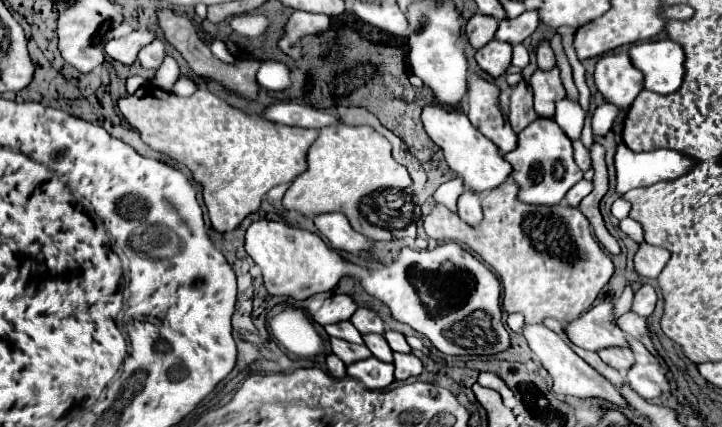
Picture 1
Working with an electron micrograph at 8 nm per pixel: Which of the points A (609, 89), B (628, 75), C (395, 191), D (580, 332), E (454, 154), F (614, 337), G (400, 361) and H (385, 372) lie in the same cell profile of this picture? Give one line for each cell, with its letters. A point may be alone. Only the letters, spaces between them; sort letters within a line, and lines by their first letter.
A B
C
D F
E
G
H

